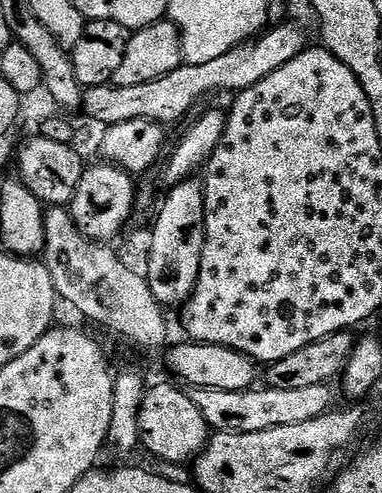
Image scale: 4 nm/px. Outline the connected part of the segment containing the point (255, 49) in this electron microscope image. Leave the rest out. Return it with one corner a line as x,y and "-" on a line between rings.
284,21
264,30
254,41
235,47
217,61
207,61
205,65
187,63
157,81
145,81
145,85
88,87
83,93
81,111
93,122
103,123
104,128
121,125
121,121
142,119
170,125
185,118
206,95
215,95
218,91
238,93
249,89
257,85
257,81
269,77
269,73
277,73
281,65
289,65
293,57
308,50
308,47
309,43
303,36
302,29
294,27
290,21

